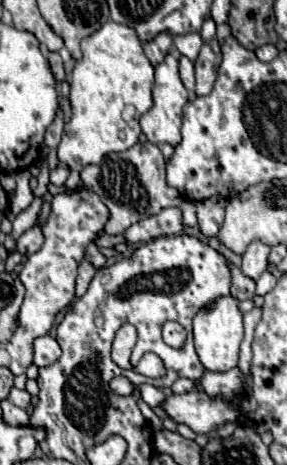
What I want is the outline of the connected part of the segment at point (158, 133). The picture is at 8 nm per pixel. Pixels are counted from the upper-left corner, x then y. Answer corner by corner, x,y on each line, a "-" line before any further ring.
167,55
163,63
159,63
155,67
155,87
153,87
153,107
151,111
147,111
145,115
141,115
139,123
141,123
141,131
145,133
147,141
151,141
153,145
163,145
169,143
173,147
177,147
181,143
181,111
183,105
187,103
189,93
181,83
179,77
179,69
177,69
177,59
173,55

